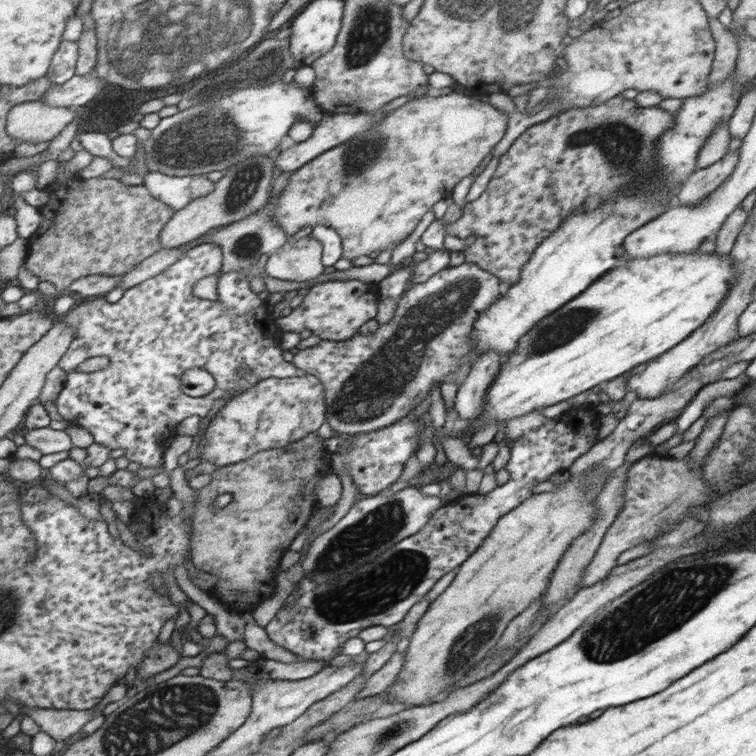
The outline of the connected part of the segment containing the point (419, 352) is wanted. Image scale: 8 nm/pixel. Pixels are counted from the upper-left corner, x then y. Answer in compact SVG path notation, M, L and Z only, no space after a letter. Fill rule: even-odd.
M476 263L448 266L425 282L407 286L396 301L393 316L383 324L378 323L375 332L370 335L355 333L346 341L322 339L317 345L294 355L294 363L309 375L320 378L326 387L326 422L329 426L347 437L365 434L399 421L409 410L422 403L433 384L448 376L449 372L453 374L460 368L464 358L468 358L474 322L500 296L499 283L496 275L483 270Z

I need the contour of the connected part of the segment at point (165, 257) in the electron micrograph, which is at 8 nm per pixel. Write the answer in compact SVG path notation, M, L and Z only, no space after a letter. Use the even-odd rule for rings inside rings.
M189 247L161 249L153 256L140 262L135 270L123 275L118 287L127 290L165 272L170 266L179 262L190 250Z

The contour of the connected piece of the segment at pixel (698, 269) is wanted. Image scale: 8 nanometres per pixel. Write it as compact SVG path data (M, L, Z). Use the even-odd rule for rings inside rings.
M694 250L687 254L667 253L649 258L634 258L619 268L607 271L579 296L542 318L519 338L517 352L509 354L506 361L501 361L500 369L490 382L479 418L481 422L475 426L475 432L488 420L499 424L561 401L571 401L577 394L597 385L603 386L606 381L673 348L715 314L729 293L730 286L734 284L734 274L737 273L734 266L734 259L728 254L718 256L712 252L701 255Z

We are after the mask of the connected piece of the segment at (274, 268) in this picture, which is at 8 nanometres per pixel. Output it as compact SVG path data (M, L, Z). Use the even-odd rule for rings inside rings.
M312 233L297 239L297 241L289 241L290 237L291 235L289 235L283 248L266 258L263 266L268 276L279 280L290 280L291 282L309 282L309 280L315 280L315 278L319 278L321 274L324 274L323 243L318 238L313 238Z

